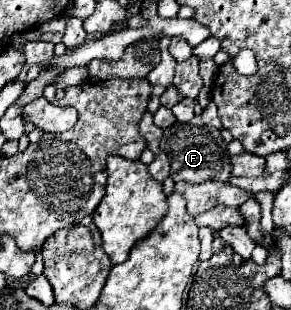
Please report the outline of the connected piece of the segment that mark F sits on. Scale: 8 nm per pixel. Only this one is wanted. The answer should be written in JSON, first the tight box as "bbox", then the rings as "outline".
{"bbox":[160,116,230,182],"outline":[[[194,116],[190,122],[186,124],[172,124],[170,128],[164,130],[160,148],[166,152],[166,156],[170,156],[172,162],[172,180],[180,182],[206,182],[206,180],[222,180],[228,182],[230,178],[230,154],[228,154],[228,146],[220,136],[220,130],[210,128],[202,122],[200,116]]]}

